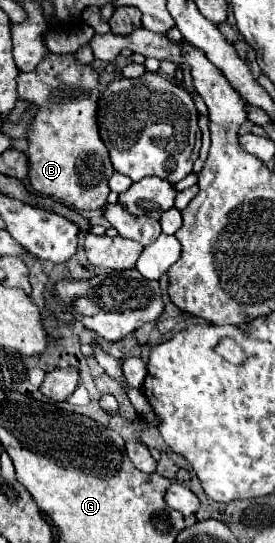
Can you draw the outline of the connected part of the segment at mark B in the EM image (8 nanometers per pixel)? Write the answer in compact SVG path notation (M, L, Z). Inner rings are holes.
M49 52L33 72L21 72L17 76L17 94L21 100L37 108L35 118L27 128L27 162L29 162L29 184L33 190L57 198L75 210L99 210L107 202L109 178L115 172L109 160L107 146L99 136L97 126L97 102L101 96L99 72L91 64L79 64L75 54L53 54Z

